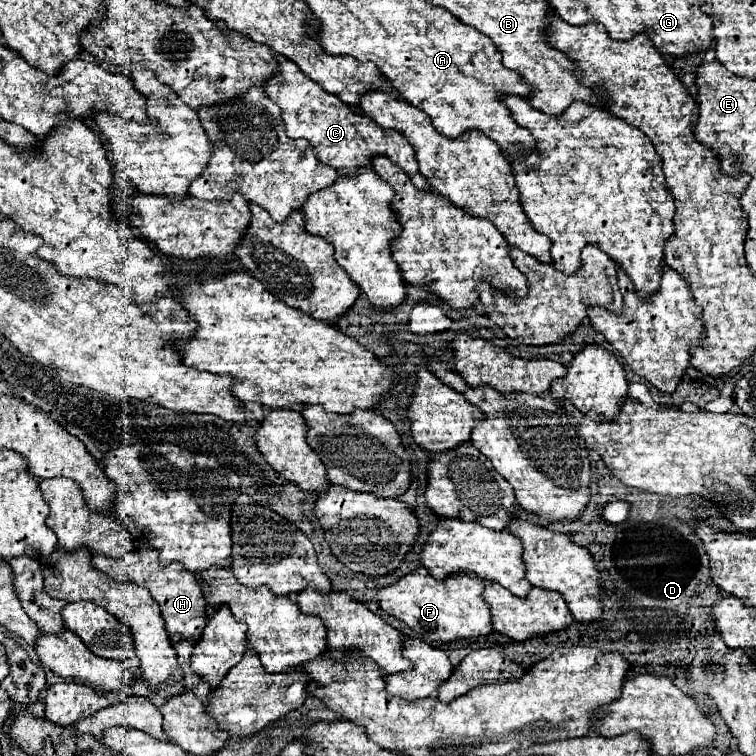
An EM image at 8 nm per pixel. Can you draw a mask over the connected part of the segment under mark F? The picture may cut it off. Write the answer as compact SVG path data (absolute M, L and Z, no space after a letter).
M417 567L415 571L403 575L395 583L373 591L379 607L387 615L393 615L395 619L407 623L417 635L429 637L429 641L439 643L471 639L479 635L489 635L493 631L489 605L483 601L481 593L483 579L473 573L455 573L437 581L423 567Z

